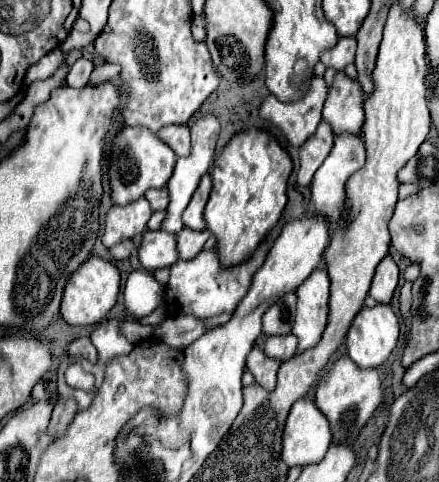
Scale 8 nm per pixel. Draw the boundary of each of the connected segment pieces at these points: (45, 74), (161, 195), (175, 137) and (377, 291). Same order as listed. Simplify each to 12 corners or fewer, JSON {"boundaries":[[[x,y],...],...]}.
{"boundaries":[[[61,48],[51,50],[27,70],[25,84],[49,78],[65,56]],[[151,188],[145,198],[151,210],[165,210],[167,188]],[[171,124],[159,130],[177,156],[191,154],[187,124]],[[385,256],[375,270],[369,296],[389,304],[399,266]]]}

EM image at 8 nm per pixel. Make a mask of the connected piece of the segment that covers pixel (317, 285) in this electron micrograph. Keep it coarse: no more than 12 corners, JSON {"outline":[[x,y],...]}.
{"outline":[[319,266],[297,288],[297,354],[327,326],[331,280]]}

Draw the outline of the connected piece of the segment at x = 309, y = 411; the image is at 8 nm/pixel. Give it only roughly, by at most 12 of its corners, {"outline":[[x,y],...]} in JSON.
{"outline":[[297,400],[283,430],[287,466],[317,464],[331,444],[327,418]]}

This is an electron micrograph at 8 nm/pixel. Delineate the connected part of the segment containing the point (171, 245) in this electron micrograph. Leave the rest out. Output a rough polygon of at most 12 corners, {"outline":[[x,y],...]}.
{"outline":[[145,230],[137,254],[147,270],[179,258],[175,236]]}

